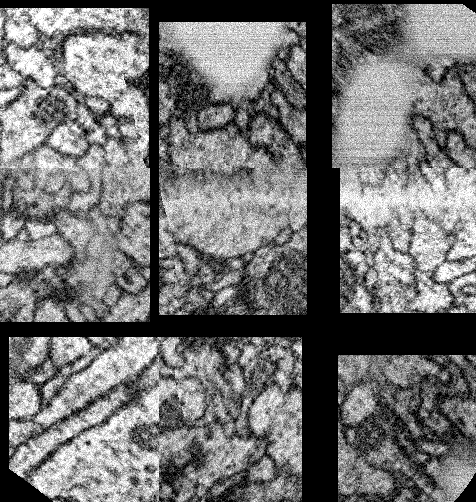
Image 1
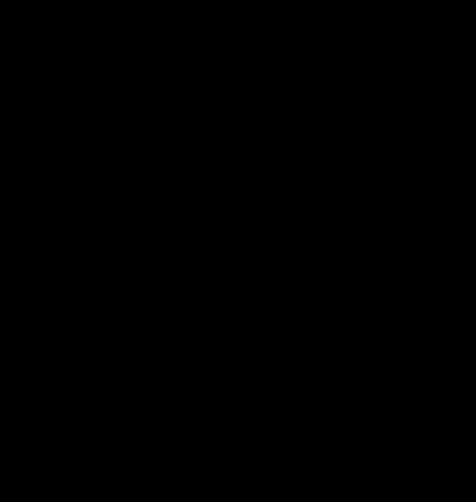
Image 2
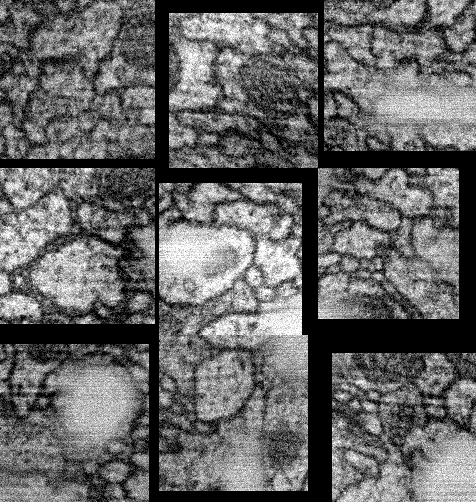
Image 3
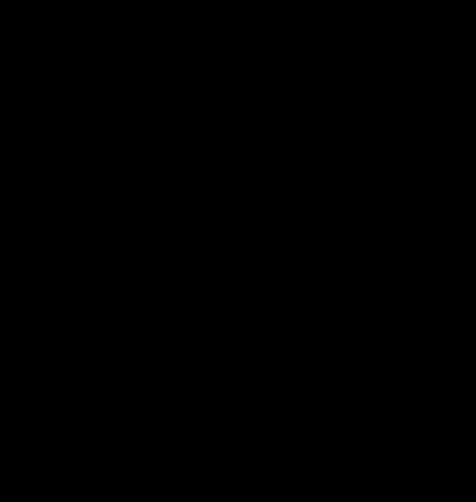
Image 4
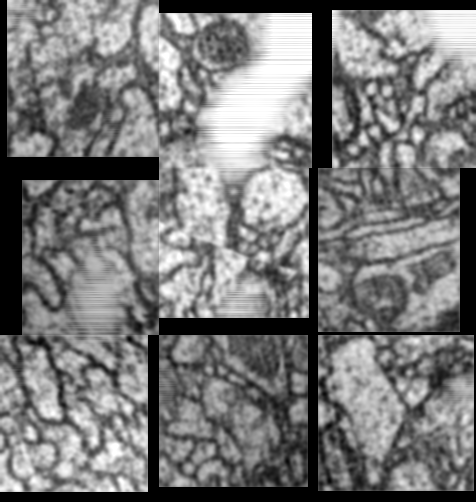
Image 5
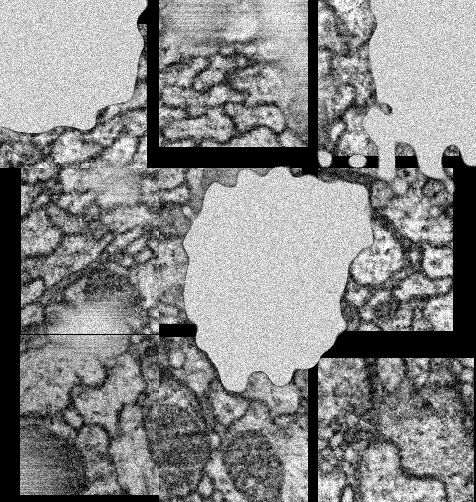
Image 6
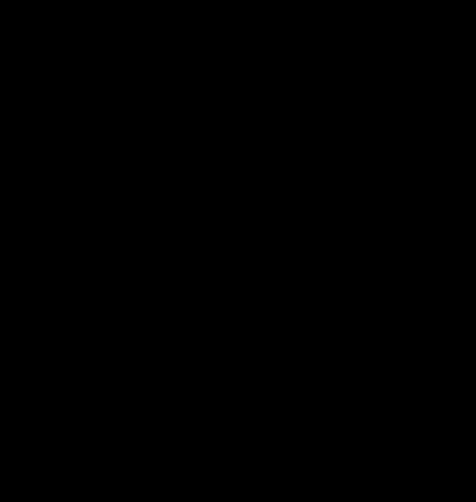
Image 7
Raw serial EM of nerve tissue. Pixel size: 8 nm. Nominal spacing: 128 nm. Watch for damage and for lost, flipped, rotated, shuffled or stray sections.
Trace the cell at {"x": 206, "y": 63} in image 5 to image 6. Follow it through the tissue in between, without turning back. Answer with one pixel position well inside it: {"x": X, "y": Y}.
{"x": 395, "y": 319}

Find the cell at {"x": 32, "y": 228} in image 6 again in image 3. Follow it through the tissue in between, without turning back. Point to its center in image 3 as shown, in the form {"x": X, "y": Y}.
{"x": 433, "y": 244}

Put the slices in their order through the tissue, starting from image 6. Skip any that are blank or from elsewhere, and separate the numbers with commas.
6, 3, 1, 5

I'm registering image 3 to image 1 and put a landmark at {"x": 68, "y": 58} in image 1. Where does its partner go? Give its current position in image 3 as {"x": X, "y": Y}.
{"x": 42, "y": 288}

